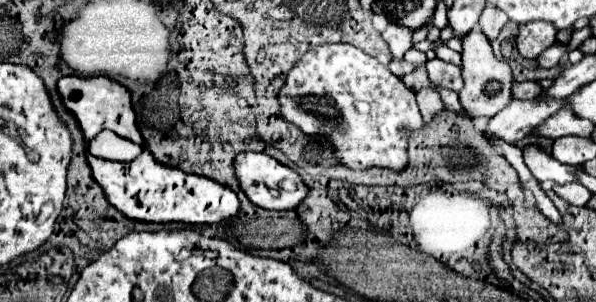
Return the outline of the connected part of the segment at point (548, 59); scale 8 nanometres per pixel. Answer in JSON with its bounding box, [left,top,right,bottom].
[537,43,569,67]

